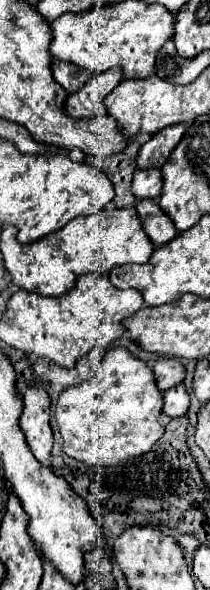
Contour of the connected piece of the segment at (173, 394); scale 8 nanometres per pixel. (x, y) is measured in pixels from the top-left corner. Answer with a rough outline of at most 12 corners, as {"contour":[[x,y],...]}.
{"contour":[[180,386],[164,394],[164,414],[170,418],[184,416],[190,398]]}

